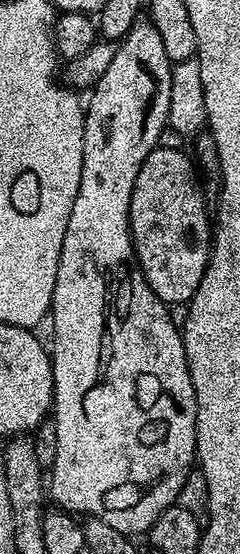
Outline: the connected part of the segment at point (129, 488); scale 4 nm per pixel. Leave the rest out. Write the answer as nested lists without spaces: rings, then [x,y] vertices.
[[[139,18],[132,25],[131,29],[127,31],[126,36],[123,37],[121,43],[116,47],[113,54],[113,62],[109,62],[109,66],[105,70],[105,74],[101,74],[101,78],[95,83],[94,88],[90,89],[88,99],[85,104],[85,115],[83,118],[83,133],[85,134],[85,146],[83,147],[83,161],[81,162],[81,182],[77,186],[77,198],[73,202],[73,210],[69,210],[69,222],[65,226],[65,242],[61,242],[61,258],[57,266],[57,278],[53,286],[53,298],[51,299],[51,311],[49,313],[49,325],[51,324],[51,344],[49,340],[49,351],[51,354],[51,369],[53,370],[53,394],[55,399],[53,401],[53,419],[57,426],[57,458],[51,463],[49,469],[49,496],[56,500],[58,507],[62,511],[70,514],[78,514],[77,512],[84,512],[82,515],[87,518],[94,518],[101,522],[109,522],[109,526],[113,526],[113,530],[122,532],[124,534],[132,534],[131,532],[146,533],[152,526],[153,522],[157,522],[157,518],[166,508],[172,507],[178,498],[178,492],[181,486],[185,485],[187,476],[193,469],[197,457],[195,454],[195,423],[197,422],[197,402],[195,401],[195,391],[193,390],[193,382],[189,374],[189,366],[185,358],[185,346],[183,345],[183,334],[177,320],[171,317],[172,309],[164,304],[161,298],[157,298],[157,294],[153,294],[153,290],[149,286],[149,282],[145,282],[143,273],[136,267],[137,261],[135,258],[135,248],[131,245],[131,223],[129,222],[129,206],[133,198],[133,182],[137,180],[137,170],[141,168],[141,162],[145,162],[145,158],[149,158],[149,154],[157,147],[158,138],[161,135],[163,127],[167,126],[167,115],[169,114],[169,82],[171,81],[171,66],[172,60],[165,54],[165,46],[161,46],[161,34],[157,34],[155,25],[151,23],[150,19]]]

